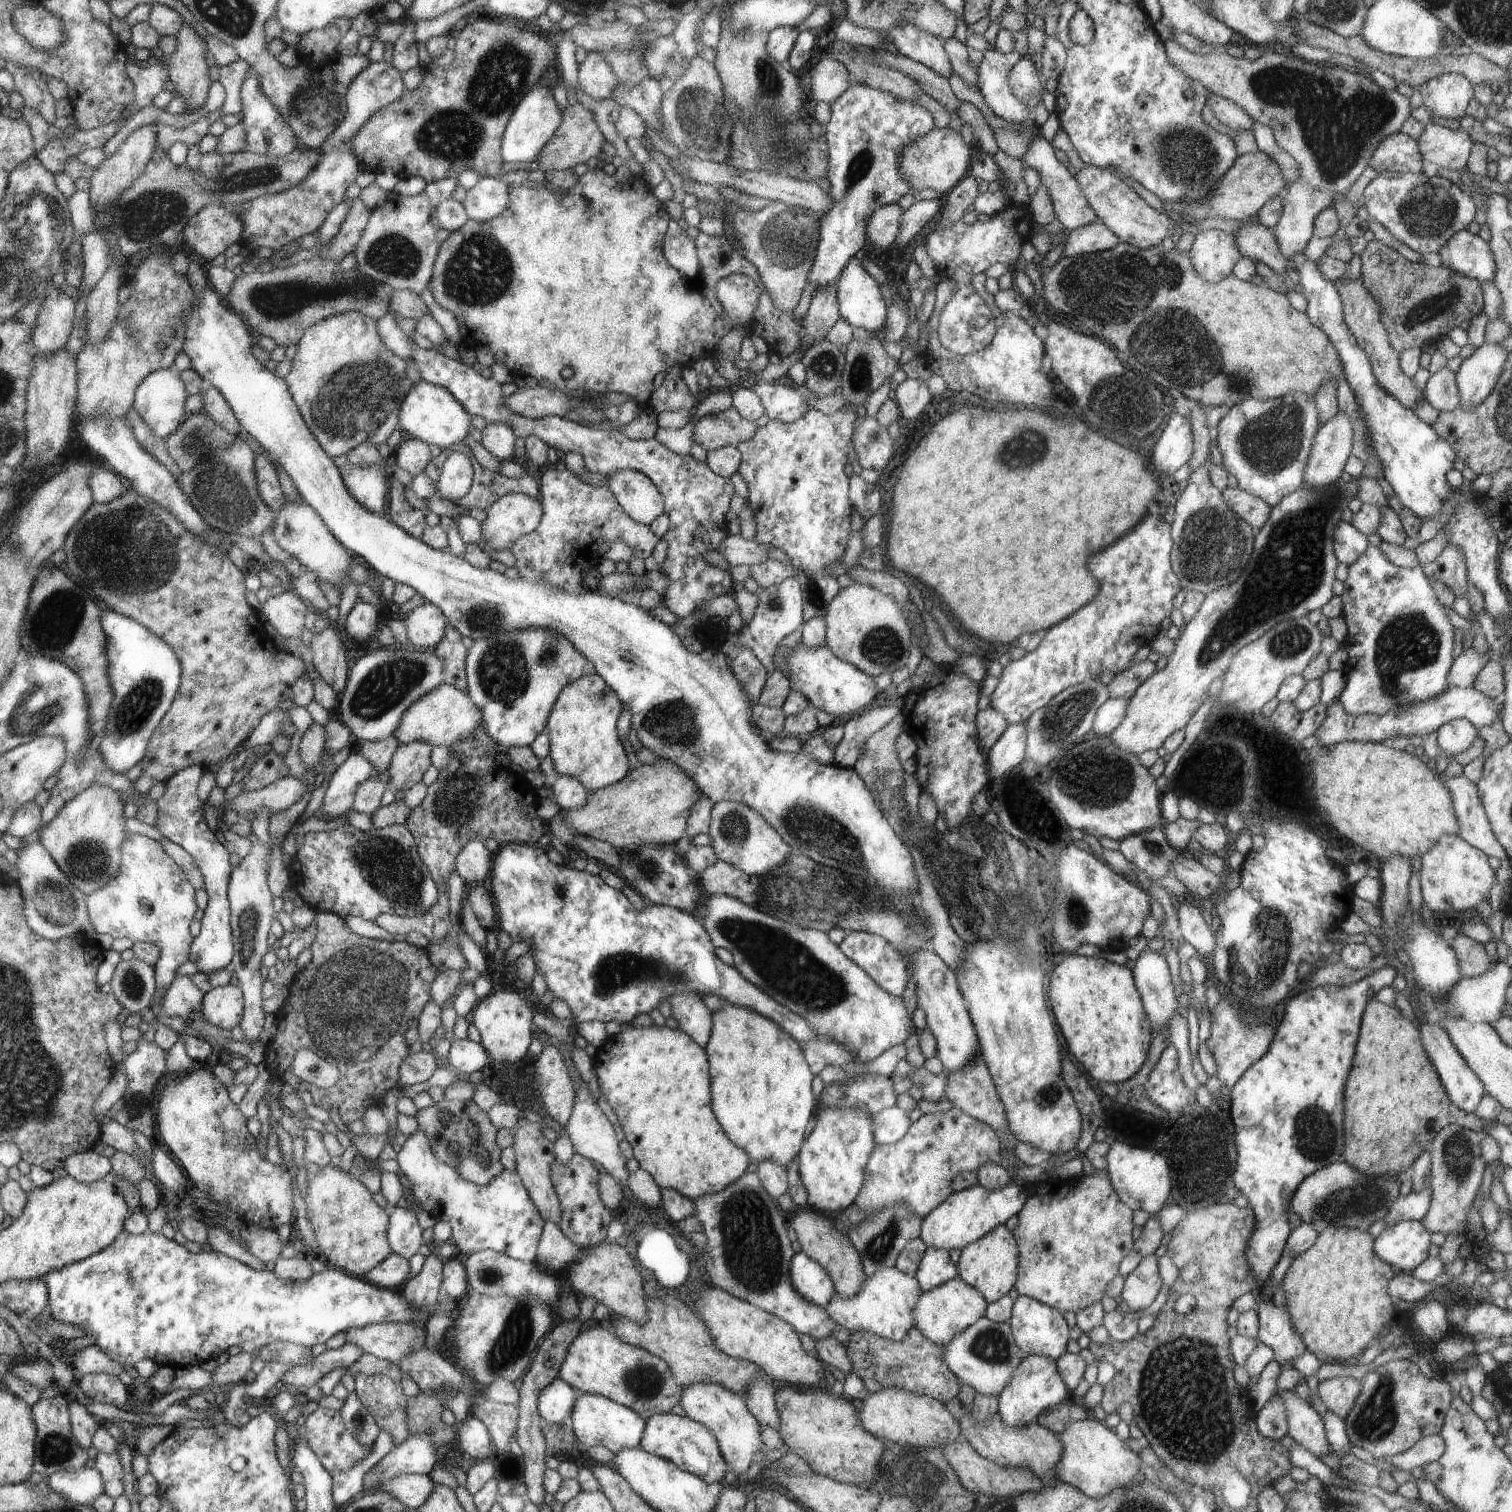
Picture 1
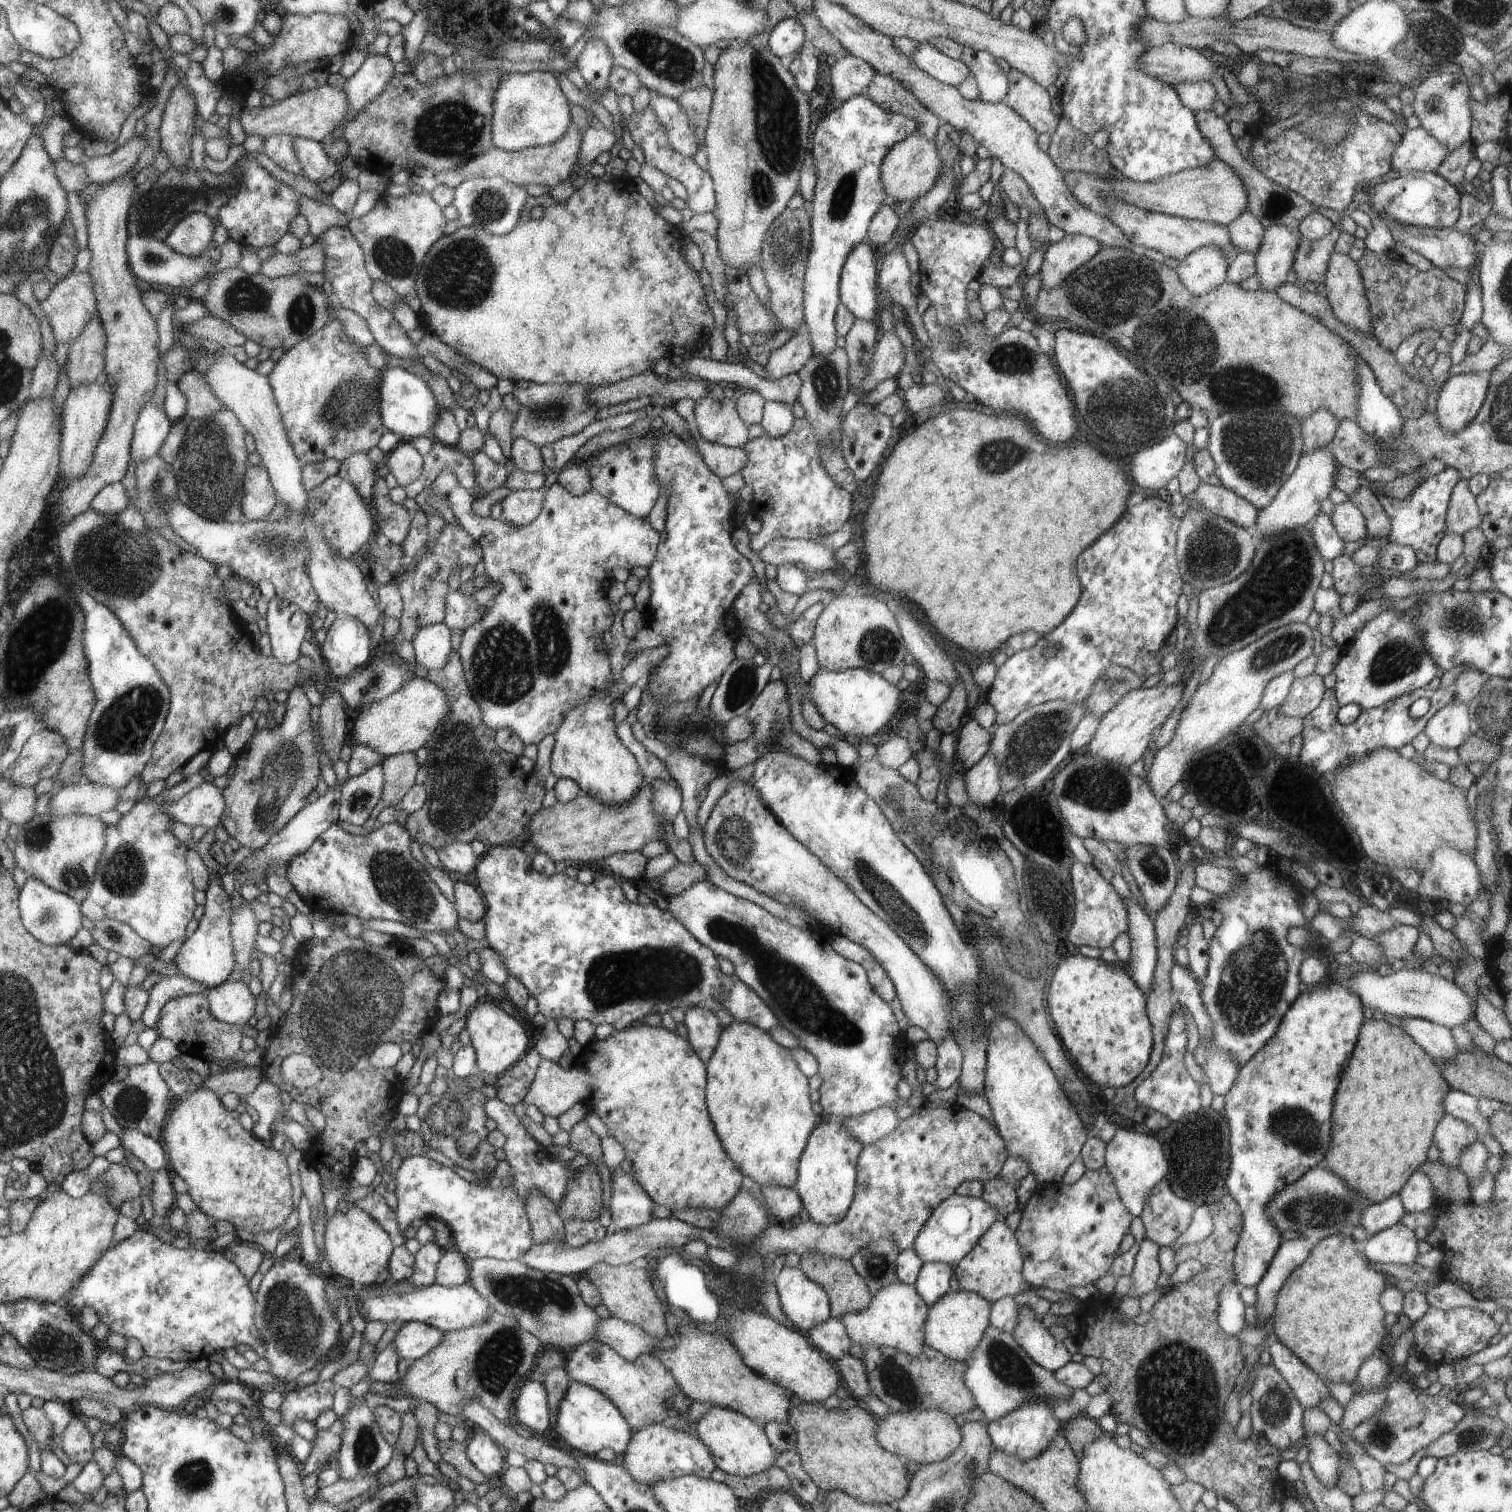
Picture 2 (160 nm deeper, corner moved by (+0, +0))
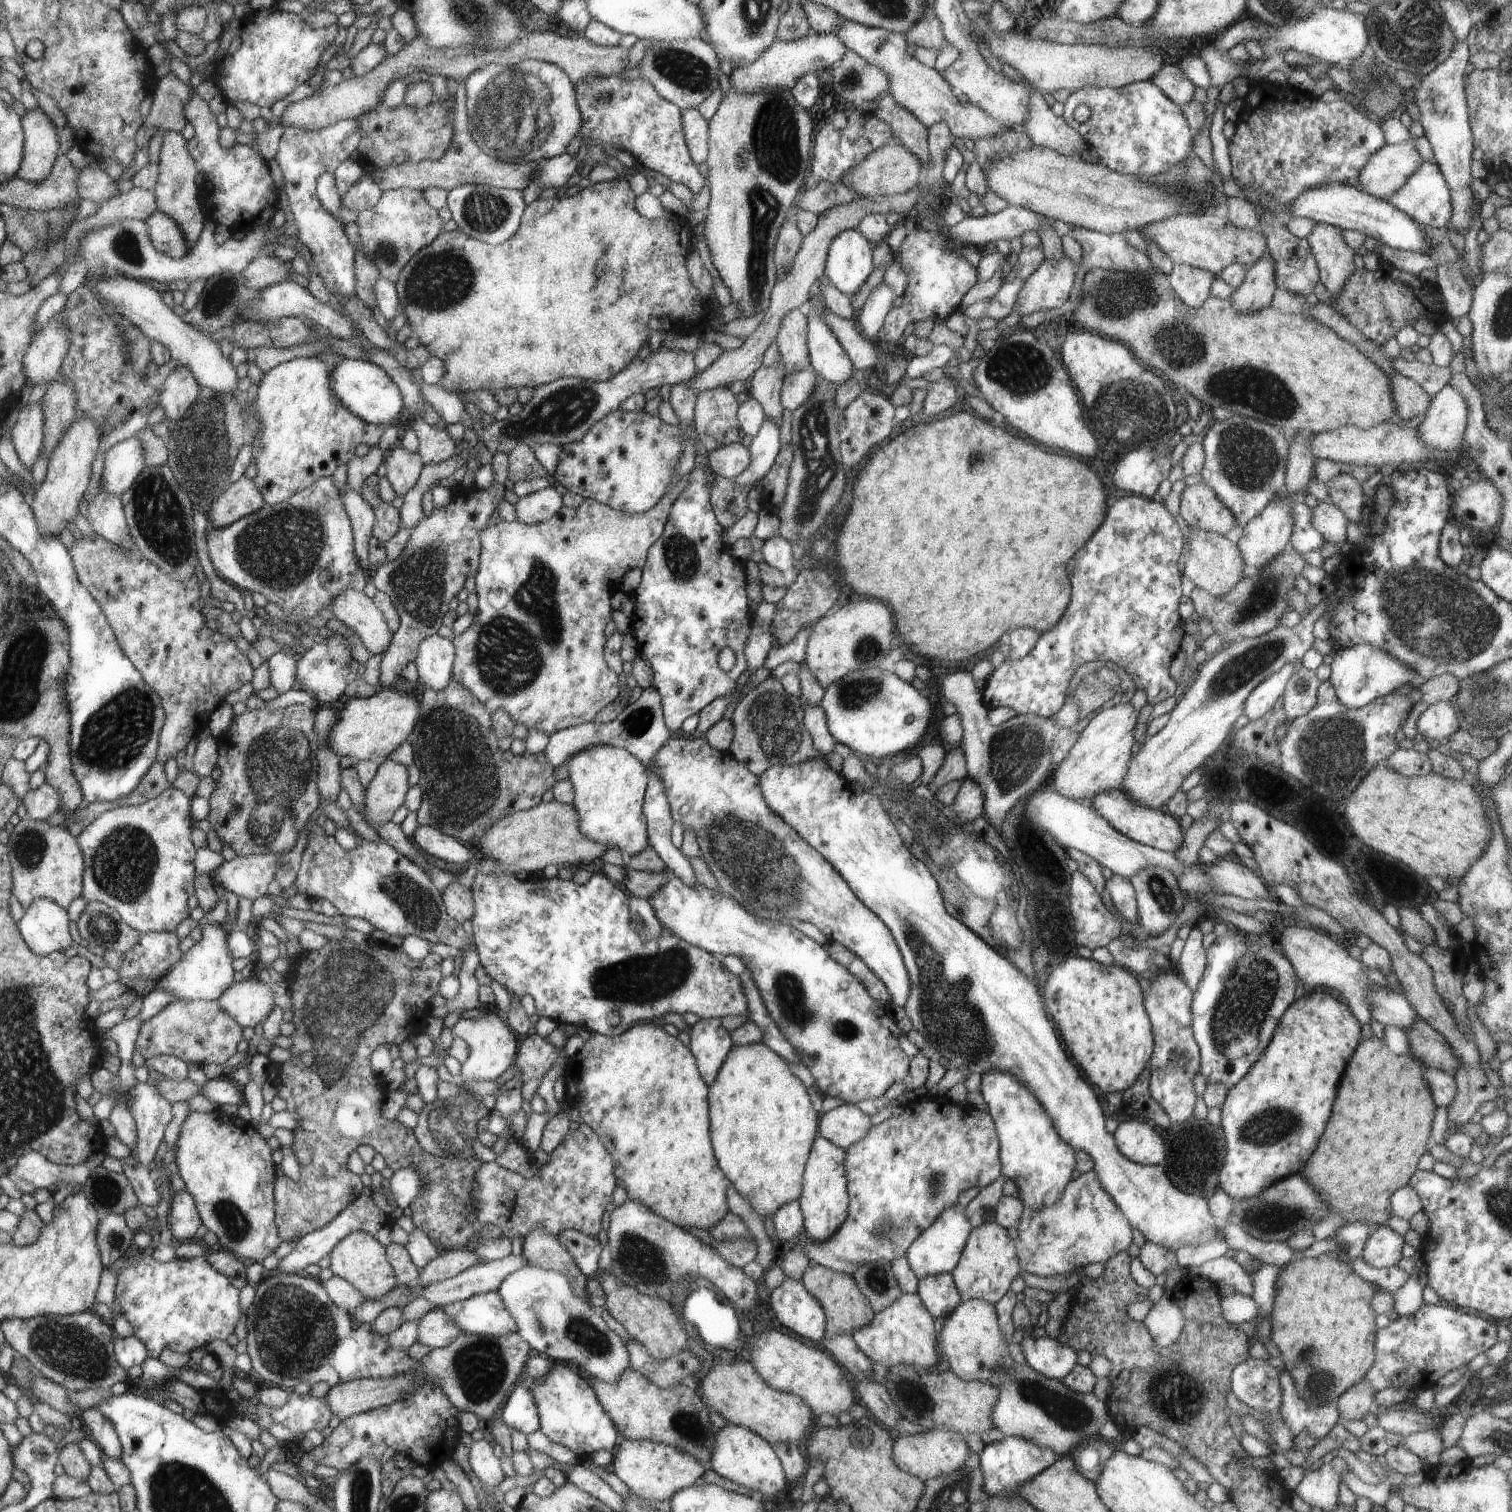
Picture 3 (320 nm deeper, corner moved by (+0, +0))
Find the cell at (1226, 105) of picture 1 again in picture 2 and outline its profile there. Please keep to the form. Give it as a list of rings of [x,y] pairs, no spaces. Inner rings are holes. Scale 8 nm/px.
[[[1178,82],[1174,90],[1178,92],[1182,103],[1196,112],[1212,111],[1214,103],[1220,98],[1211,82]]]

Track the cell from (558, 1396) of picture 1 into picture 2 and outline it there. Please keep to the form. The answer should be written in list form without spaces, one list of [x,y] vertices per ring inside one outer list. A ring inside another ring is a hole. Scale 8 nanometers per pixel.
[[[530,1379],[520,1388],[514,1402],[514,1416],[525,1430],[540,1435],[551,1431],[548,1392],[538,1379]]]

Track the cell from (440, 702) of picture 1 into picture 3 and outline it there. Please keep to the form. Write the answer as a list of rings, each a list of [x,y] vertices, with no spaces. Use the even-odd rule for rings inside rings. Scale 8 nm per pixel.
[[[392,687],[378,689],[372,697],[353,698],[339,711],[340,720],[330,728],[330,748],[340,757],[349,756],[354,762],[384,761],[412,736],[420,716],[420,696],[397,692]]]

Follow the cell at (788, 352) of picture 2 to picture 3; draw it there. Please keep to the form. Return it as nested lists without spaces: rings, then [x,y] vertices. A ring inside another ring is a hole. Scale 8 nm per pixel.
[[[785,365],[766,368],[761,366],[748,380],[748,392],[761,405],[765,420],[770,419],[781,425],[784,405],[781,403],[781,390],[785,379]]]

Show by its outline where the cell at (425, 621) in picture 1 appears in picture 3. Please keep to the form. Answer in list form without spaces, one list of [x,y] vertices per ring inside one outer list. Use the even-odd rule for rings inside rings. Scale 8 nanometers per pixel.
[[[438,634],[426,636],[420,645],[420,653],[414,662],[418,669],[418,683],[422,688],[444,690],[453,678],[456,648],[453,641]]]

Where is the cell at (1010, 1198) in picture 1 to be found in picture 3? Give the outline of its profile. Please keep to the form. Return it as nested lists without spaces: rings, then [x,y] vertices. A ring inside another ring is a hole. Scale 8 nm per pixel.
[[[959,1204],[944,1209],[940,1216],[926,1228],[925,1232],[913,1242],[904,1256],[909,1262],[911,1270],[915,1272],[915,1276],[920,1280],[928,1275],[951,1273],[958,1264],[967,1238],[973,1228],[966,1218],[964,1209]]]

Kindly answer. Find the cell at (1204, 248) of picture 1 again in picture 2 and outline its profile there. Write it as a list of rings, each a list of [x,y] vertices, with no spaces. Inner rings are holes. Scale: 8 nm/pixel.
[[[1206,244],[1188,254],[1177,267],[1176,273],[1186,290],[1194,296],[1203,296],[1227,281],[1230,263],[1222,248]]]

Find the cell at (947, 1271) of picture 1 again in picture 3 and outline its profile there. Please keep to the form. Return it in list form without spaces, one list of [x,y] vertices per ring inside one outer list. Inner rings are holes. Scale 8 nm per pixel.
[[[951,1273],[928,1275],[921,1278],[916,1293],[924,1300],[925,1307],[935,1319],[942,1318],[942,1316],[946,1318],[963,1301]]]

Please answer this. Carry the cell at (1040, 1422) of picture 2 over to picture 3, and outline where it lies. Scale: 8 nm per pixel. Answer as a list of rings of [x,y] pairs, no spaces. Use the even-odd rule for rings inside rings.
[[[1006,1435],[1004,1440],[986,1445],[979,1454],[979,1465],[984,1477],[984,1490],[990,1497],[1014,1497],[1020,1495],[1021,1486],[1046,1470],[1057,1456],[1050,1450],[1036,1446],[1020,1437]]]

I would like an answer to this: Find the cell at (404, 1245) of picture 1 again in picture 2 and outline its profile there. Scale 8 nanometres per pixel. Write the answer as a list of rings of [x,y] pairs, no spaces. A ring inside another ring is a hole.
[[[408,1156],[402,1160],[402,1164],[396,1174],[396,1196],[398,1197],[398,1208],[395,1212],[400,1234],[406,1235],[408,1228],[414,1219],[440,1219],[452,1230],[456,1245],[454,1250],[459,1251],[467,1261],[476,1258],[496,1258],[502,1261],[520,1261],[524,1254],[529,1252],[534,1245],[532,1242],[532,1224],[526,1212],[526,1205],[518,1192],[514,1190],[514,1174],[510,1172],[506,1182],[498,1188],[487,1188],[476,1183],[466,1182],[453,1168],[447,1168],[438,1164],[427,1156]]]

